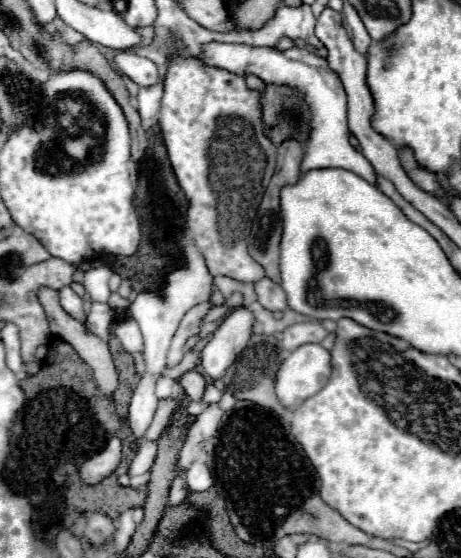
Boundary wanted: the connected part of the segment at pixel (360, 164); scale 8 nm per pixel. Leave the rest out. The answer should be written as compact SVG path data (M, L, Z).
M218 42L204 46L200 58L208 66L224 68L236 74L254 74L262 78L266 84L290 86L302 92L306 108L312 118L310 118L310 136L304 142L304 158L300 172L316 168L344 168L362 176L366 182L376 184L378 174L374 172L372 164L350 144L350 130L346 120L346 92L342 82L338 80L338 74L330 70L330 66L326 64L326 58L298 46L282 52L278 48L250 48L242 44L218 44Z

